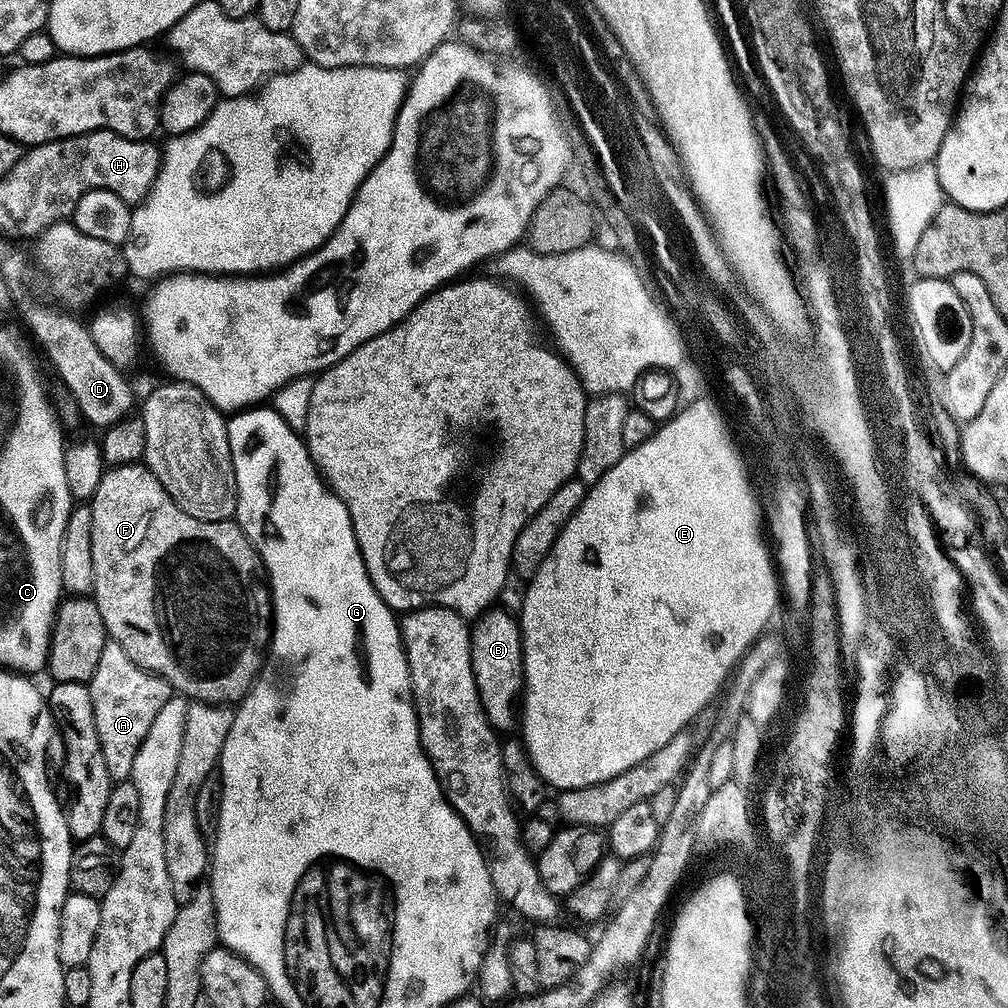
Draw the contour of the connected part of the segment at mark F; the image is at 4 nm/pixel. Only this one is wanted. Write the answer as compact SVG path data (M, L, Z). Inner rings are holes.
M143 463L108 468L102 478L102 486L98 486L98 494L90 501L92 510L92 545L94 546L94 599L98 610L102 610L102 622L106 622L109 637L134 658L142 670L153 672L170 682L173 693L179 694L189 701L201 704L222 704L225 706L239 705L241 700L248 697L248 692L256 685L256 679L264 668L268 649L272 642L274 627L274 609L272 594L265 577L262 575L262 561L256 553L256 548L250 542L247 534L240 529L235 519L226 522L204 522L198 518L190 518L174 501L170 494L158 482L151 470Z

